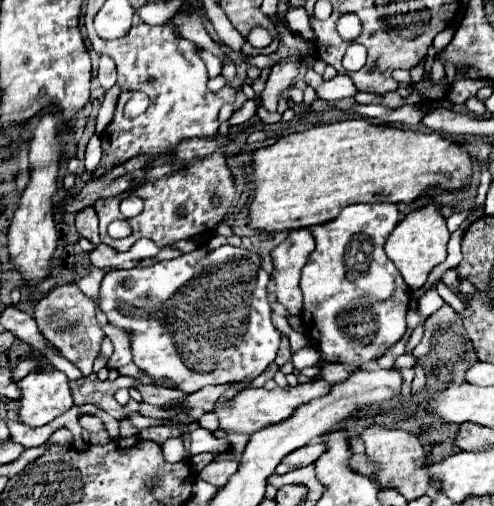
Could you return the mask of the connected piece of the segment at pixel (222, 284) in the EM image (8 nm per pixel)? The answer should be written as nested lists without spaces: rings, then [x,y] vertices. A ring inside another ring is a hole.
[[[221,246],[217,250],[205,252],[205,250],[195,250],[189,254],[183,254],[179,258],[173,260],[165,260],[165,262],[157,262],[149,268],[131,268],[131,270],[109,270],[101,282],[99,288],[99,308],[103,310],[103,314],[109,318],[111,326],[119,326],[129,330],[129,340],[131,340],[131,352],[133,352],[133,362],[145,370],[151,378],[155,380],[167,380],[167,384],[171,386],[179,386],[183,392],[197,392],[201,388],[201,384],[225,384],[225,382],[251,382],[253,378],[257,378],[269,362],[275,360],[279,344],[281,344],[281,332],[275,328],[273,320],[271,320],[271,304],[267,298],[267,284],[269,284],[271,276],[261,268],[261,258],[253,252],[253,250],[245,250],[245,248],[235,248],[235,246]]]

